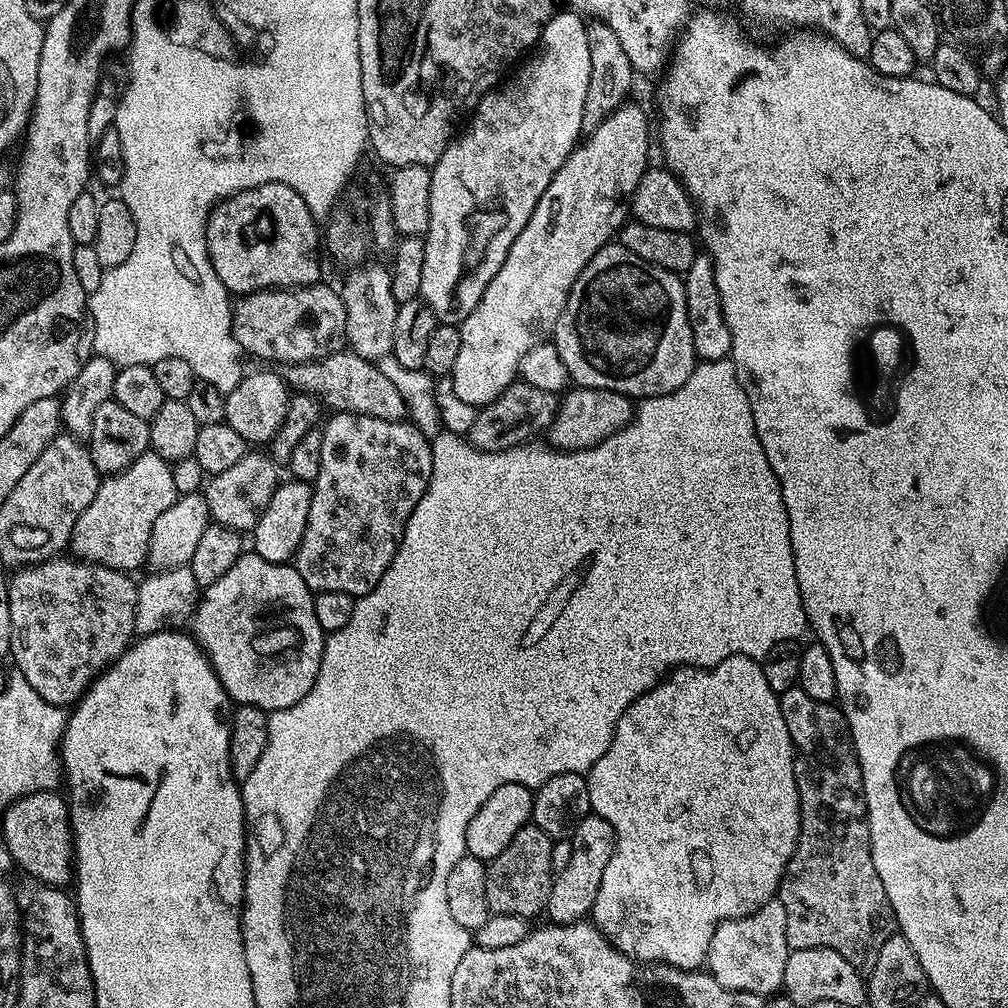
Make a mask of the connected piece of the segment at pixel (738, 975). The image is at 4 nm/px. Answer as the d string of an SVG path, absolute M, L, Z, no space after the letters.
M774 898L754 914L722 922L718 930L714 930L706 968L730 992L749 992L768 998L784 987L789 951L786 942L786 906L782 906L779 898Z

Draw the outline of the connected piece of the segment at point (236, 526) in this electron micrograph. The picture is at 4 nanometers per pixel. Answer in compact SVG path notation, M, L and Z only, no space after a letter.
M262 451L245 452L243 458L234 462L234 466L230 466L230 470L222 470L222 474L211 477L202 489L209 517L215 523L233 528L235 532L241 534L251 533L260 523L262 514L267 510L278 483L276 461L271 455L264 453L263 456L260 452Z

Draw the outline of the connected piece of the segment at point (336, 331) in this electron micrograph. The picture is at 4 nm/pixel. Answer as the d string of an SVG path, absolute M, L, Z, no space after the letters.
M317 282L302 288L267 288L235 301L232 333L241 353L291 366L321 360L345 347L346 306L341 293Z

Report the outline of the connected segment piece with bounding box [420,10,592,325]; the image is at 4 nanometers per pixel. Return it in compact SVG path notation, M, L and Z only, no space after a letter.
M553 11L546 22L538 41L538 51L532 54L537 56L529 55L503 83L480 99L471 117L472 128L465 132L463 129L446 146L442 158L431 165L430 226L423 235L426 258L422 261L420 296L430 306L437 321L459 325L470 310L478 306L486 286L490 286L490 278L494 278L502 262L506 262L514 238L518 238L522 226L530 222L538 198L546 194L546 186L550 186L554 174L558 174L562 162L566 162L585 131L582 114L592 69L590 45L586 42L588 24L578 12L560 11Z

